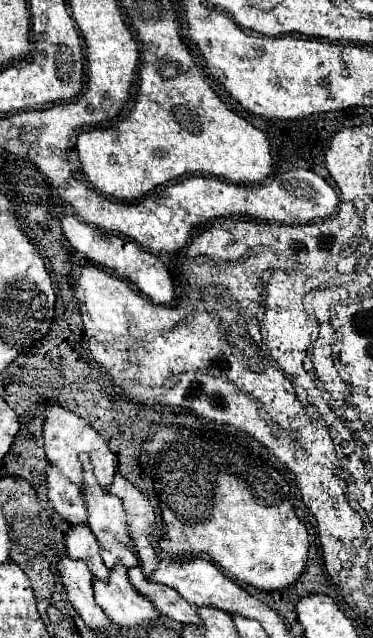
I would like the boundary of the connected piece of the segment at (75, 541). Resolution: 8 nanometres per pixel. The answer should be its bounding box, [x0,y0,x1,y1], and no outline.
[66,525,108,579]

